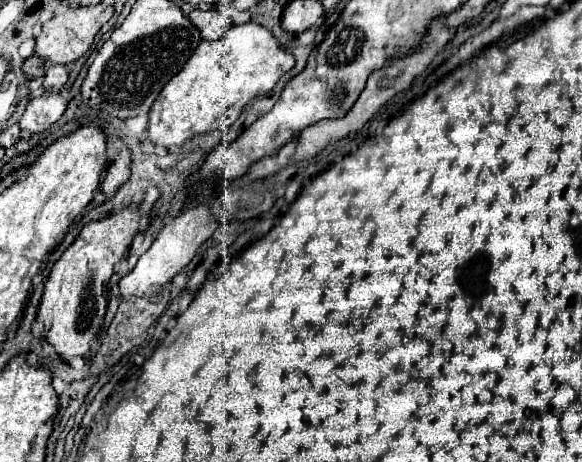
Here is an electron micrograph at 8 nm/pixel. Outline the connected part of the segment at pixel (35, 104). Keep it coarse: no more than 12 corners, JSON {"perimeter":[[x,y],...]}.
{"perimeter":[[60,93],[30,99],[18,125],[42,133],[62,117]]}

